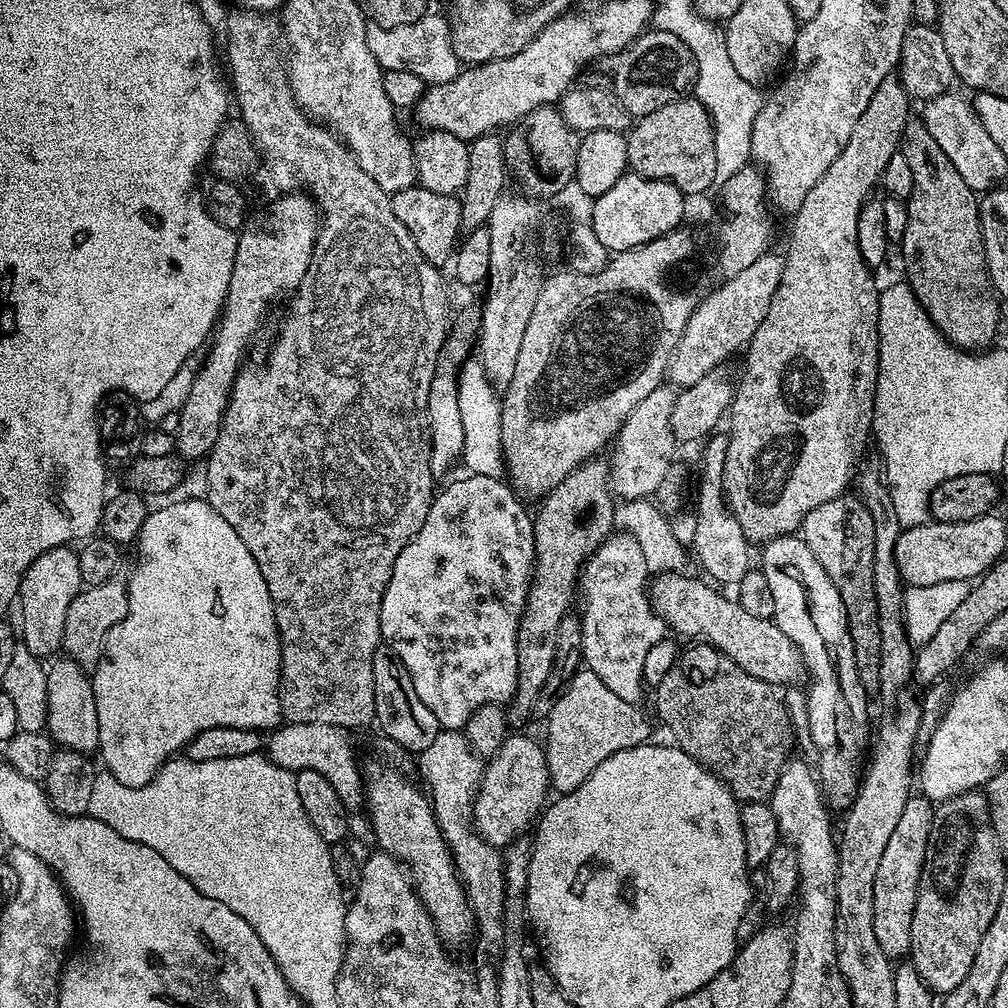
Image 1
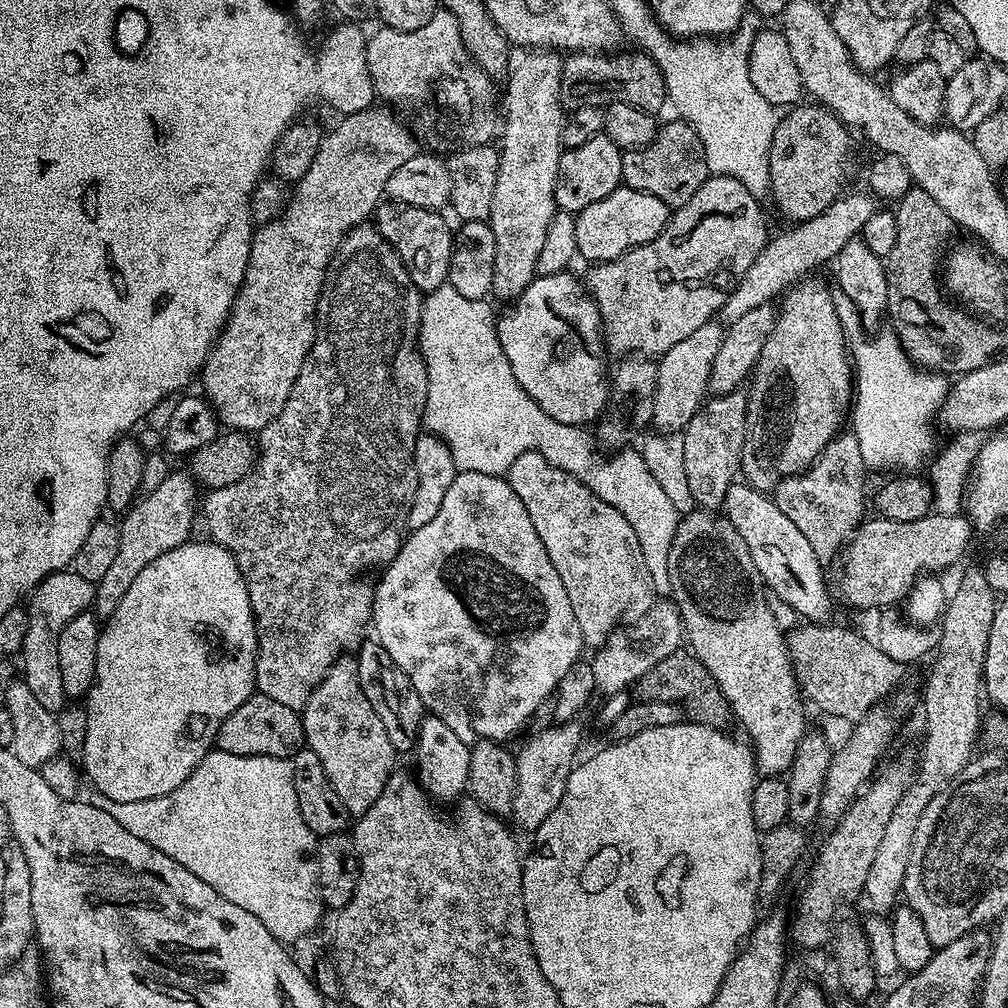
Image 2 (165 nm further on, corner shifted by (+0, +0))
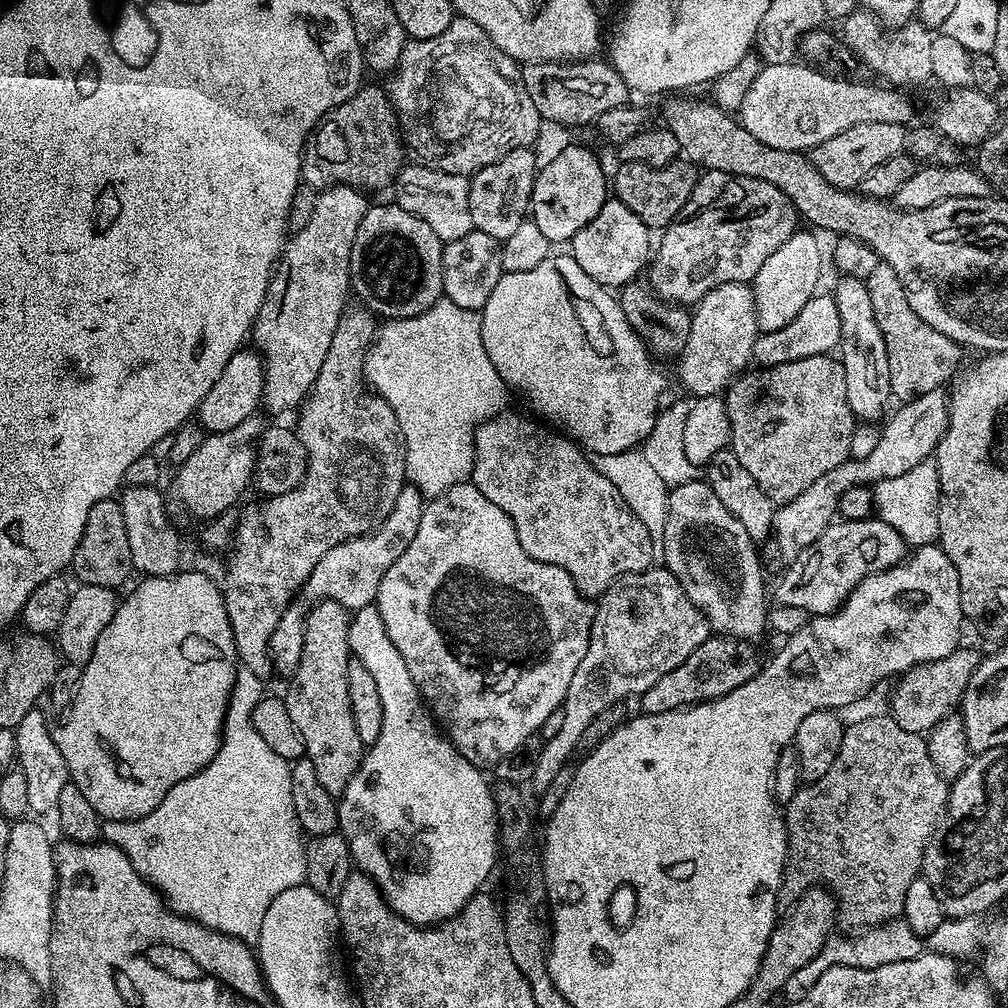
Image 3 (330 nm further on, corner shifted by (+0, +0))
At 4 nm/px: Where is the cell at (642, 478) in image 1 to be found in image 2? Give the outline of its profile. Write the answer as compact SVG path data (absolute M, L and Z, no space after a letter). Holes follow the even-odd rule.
M716 322L698 326L690 338L682 338L666 355L658 360L658 383L654 396L652 424L661 433L679 433L704 404L709 395L708 384L712 381L712 370L716 367L716 356L724 341L725 329Z

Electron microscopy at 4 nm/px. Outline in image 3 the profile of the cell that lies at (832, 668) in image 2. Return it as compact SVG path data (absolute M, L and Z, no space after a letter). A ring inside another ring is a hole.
M957 647L946 658L938 658L929 664L919 664L916 668L903 673L895 681L896 689L892 692L892 709L890 715L903 730L910 730L921 734L931 732L932 727L940 719L955 713L959 709L960 701L964 699L964 691L974 674L978 670L982 656L972 648Z

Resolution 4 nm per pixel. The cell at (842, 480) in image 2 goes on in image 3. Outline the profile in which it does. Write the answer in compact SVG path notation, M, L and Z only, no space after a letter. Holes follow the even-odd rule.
M835 355L804 357L798 361L745 371L732 380L722 399L732 431L730 451L736 455L738 462L742 462L742 466L746 466L746 470L750 470L754 482L758 482L758 486L762 486L764 493L777 505L798 498L810 482L818 482L822 474L834 470L834 466L851 457L850 438L856 433L858 421L852 415L846 398L844 365Z

